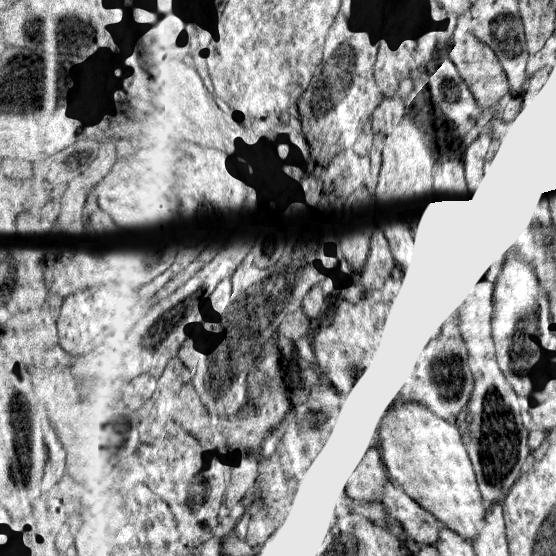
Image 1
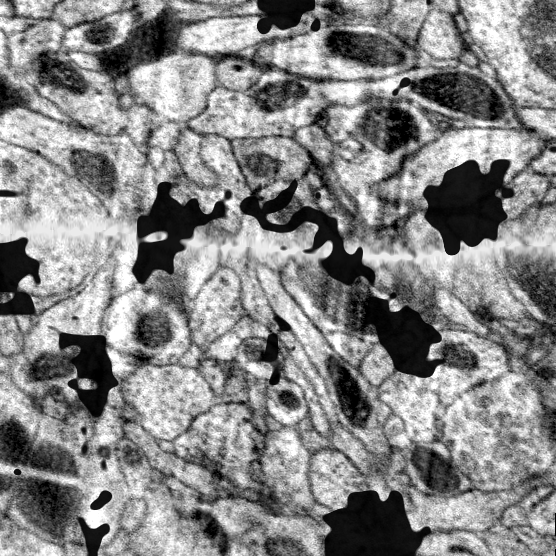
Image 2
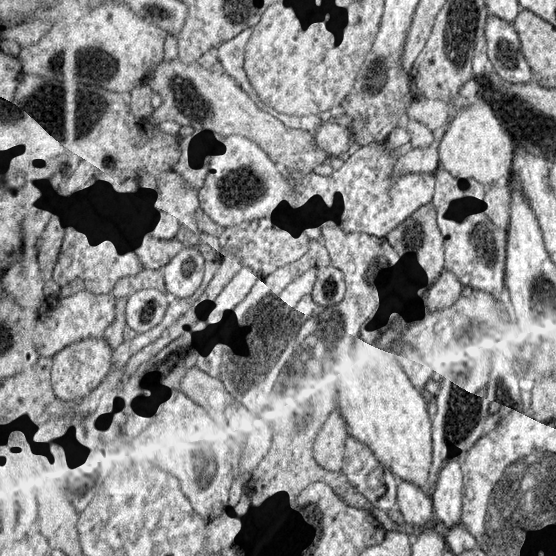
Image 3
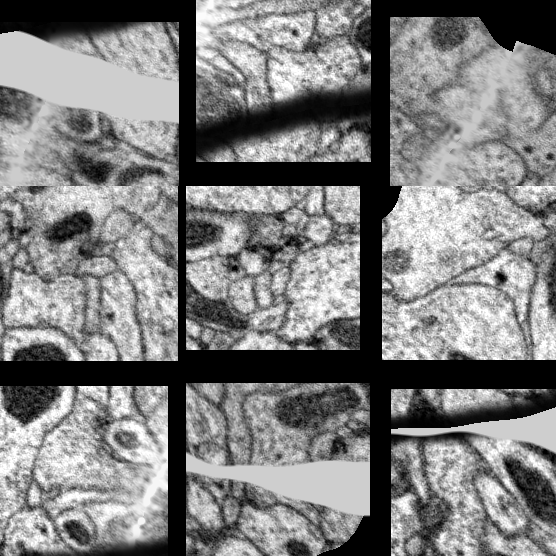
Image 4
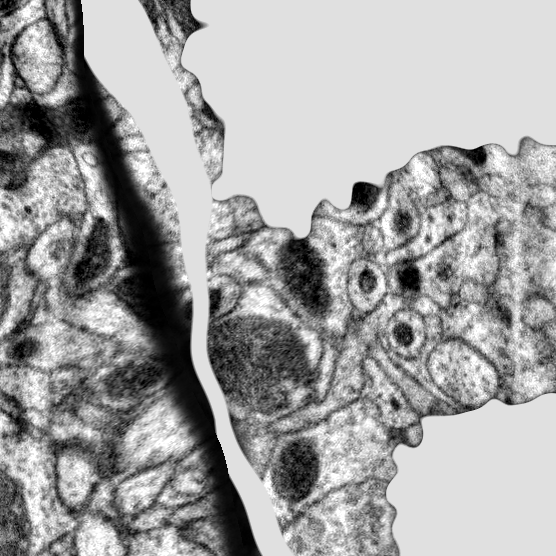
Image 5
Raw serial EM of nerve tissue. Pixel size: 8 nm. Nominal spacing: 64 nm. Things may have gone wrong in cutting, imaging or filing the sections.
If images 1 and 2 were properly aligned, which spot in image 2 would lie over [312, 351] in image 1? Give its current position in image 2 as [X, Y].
[373, 226]

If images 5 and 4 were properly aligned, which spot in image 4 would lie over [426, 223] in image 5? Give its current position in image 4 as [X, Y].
[116, 323]

